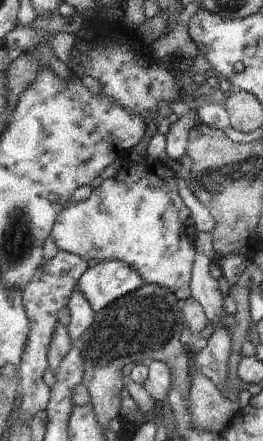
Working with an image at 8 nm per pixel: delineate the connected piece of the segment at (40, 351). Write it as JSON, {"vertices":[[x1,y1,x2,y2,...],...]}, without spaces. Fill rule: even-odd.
{"vertices":[[59,250,56,255,41,266,31,281,22,289,22,304,30,325,23,353,21,354,18,379,21,388,19,417,31,423,37,411,46,409,50,398,50,388,43,382,43,373,48,368,48,349,58,326,58,313,66,307,71,294,76,289,78,279,89,269,86,259]]}

